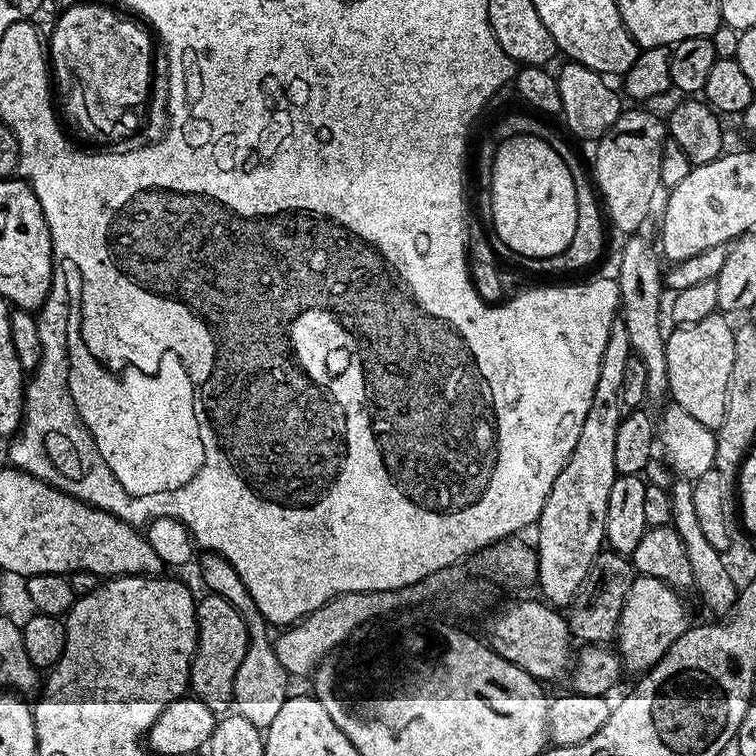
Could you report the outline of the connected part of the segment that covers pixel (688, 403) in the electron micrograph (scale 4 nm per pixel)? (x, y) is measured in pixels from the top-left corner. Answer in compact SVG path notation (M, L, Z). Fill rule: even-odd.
M713 314L702 318L702 322L694 322L677 327L676 332L669 331L666 336L666 370L668 371L668 391L671 399L686 414L691 414L702 426L713 430L720 428L726 418L726 398L728 397L728 383L730 370L734 370L734 328L728 325L725 317Z

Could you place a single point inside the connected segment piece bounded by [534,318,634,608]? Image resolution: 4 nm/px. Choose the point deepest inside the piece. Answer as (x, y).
(570, 532)

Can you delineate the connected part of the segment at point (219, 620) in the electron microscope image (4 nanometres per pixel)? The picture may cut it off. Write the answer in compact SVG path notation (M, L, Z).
M201 595L196 602L196 653L192 656L191 695L206 702L217 714L227 713L233 703L234 677L238 675L238 666L242 666L242 658L246 658L247 649L247 628L234 606L224 597Z

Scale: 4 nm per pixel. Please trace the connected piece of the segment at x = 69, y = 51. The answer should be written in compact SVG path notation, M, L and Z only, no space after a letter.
M76 4L73 8L68 8L64 13L59 13L58 19L55 21L56 29L52 32L52 48L50 44L50 68L54 73L54 80L60 84L68 84L68 101L64 104L63 115L75 124L80 124L80 128L84 128L84 132L88 132L88 136L124 136L124 132L132 132L132 128L136 128L136 112L142 114L142 101L147 89L148 79L148 40L144 37L144 32L140 32L140 28L136 28L136 24L130 23L130 15L123 11L117 10L115 7L107 8L104 4Z

